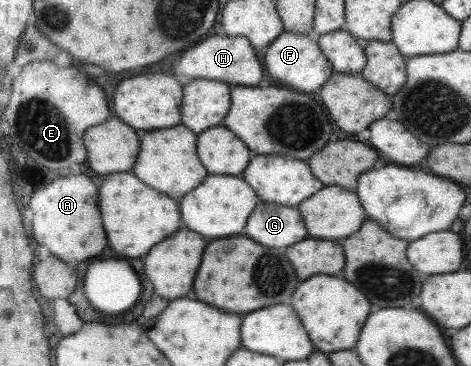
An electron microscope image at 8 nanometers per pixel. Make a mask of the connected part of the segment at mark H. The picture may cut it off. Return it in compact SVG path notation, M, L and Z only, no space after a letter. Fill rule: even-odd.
M212 35L206 41L194 45L192 49L188 49L176 63L174 63L174 71L186 77L202 77L202 79L218 79L218 81L226 81L226 83L234 83L234 85L258 85L258 81L262 79L265 70L263 63L258 61L254 48L250 45L250 41L242 36L226 36Z

